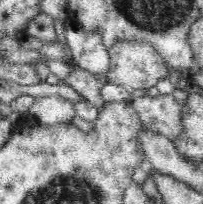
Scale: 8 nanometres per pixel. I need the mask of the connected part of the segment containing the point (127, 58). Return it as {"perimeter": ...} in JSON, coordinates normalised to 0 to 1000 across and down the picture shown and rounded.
{"perimeter":[[[586,191],[547,216],[527,402],[601,441],[704,441],[773,426],[852,343],[739,221]]]}

